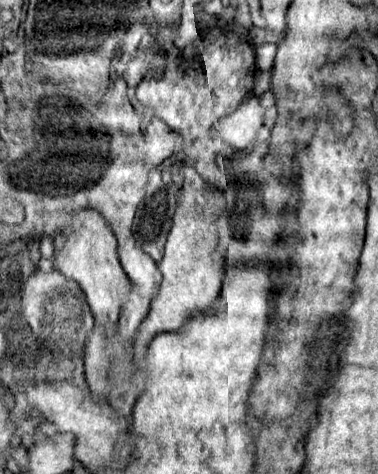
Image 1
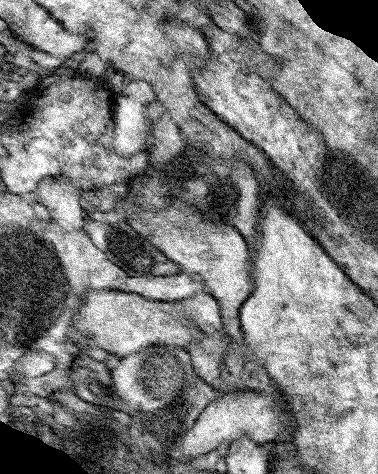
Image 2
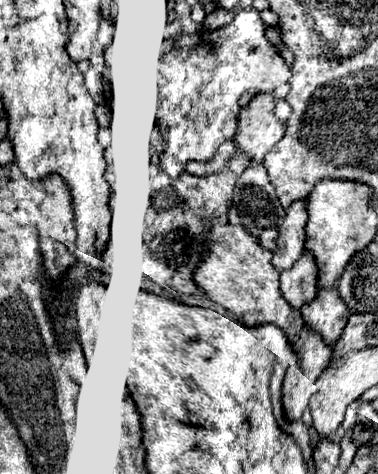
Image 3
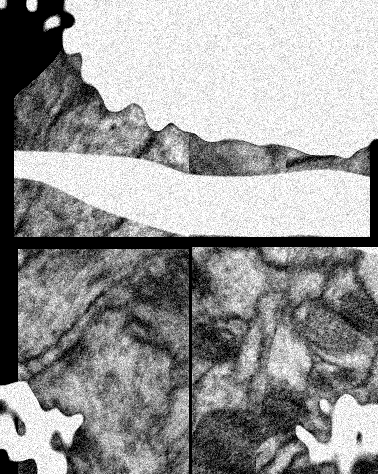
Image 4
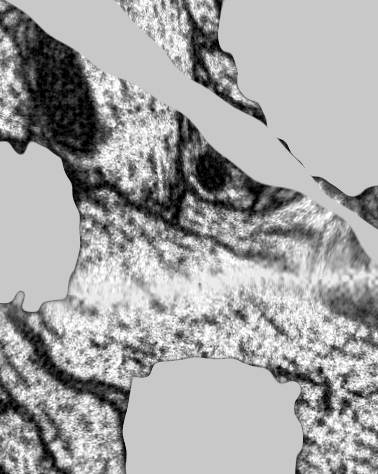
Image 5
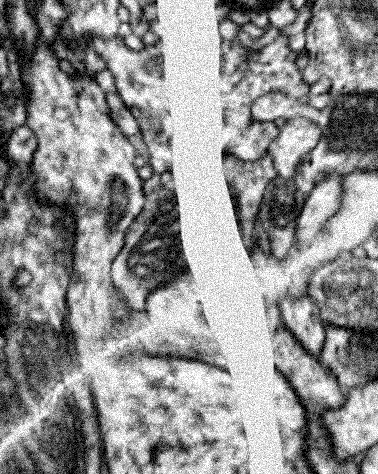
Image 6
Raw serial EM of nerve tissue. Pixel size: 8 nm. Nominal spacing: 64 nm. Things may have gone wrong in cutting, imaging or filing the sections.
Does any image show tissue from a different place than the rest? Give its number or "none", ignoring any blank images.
5

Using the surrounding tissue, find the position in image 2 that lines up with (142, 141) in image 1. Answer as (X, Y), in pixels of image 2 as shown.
(51, 210)

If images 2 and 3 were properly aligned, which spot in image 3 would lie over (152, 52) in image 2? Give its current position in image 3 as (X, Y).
(67, 124)

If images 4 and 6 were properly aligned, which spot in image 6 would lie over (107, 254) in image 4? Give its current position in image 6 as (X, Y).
(101, 205)

